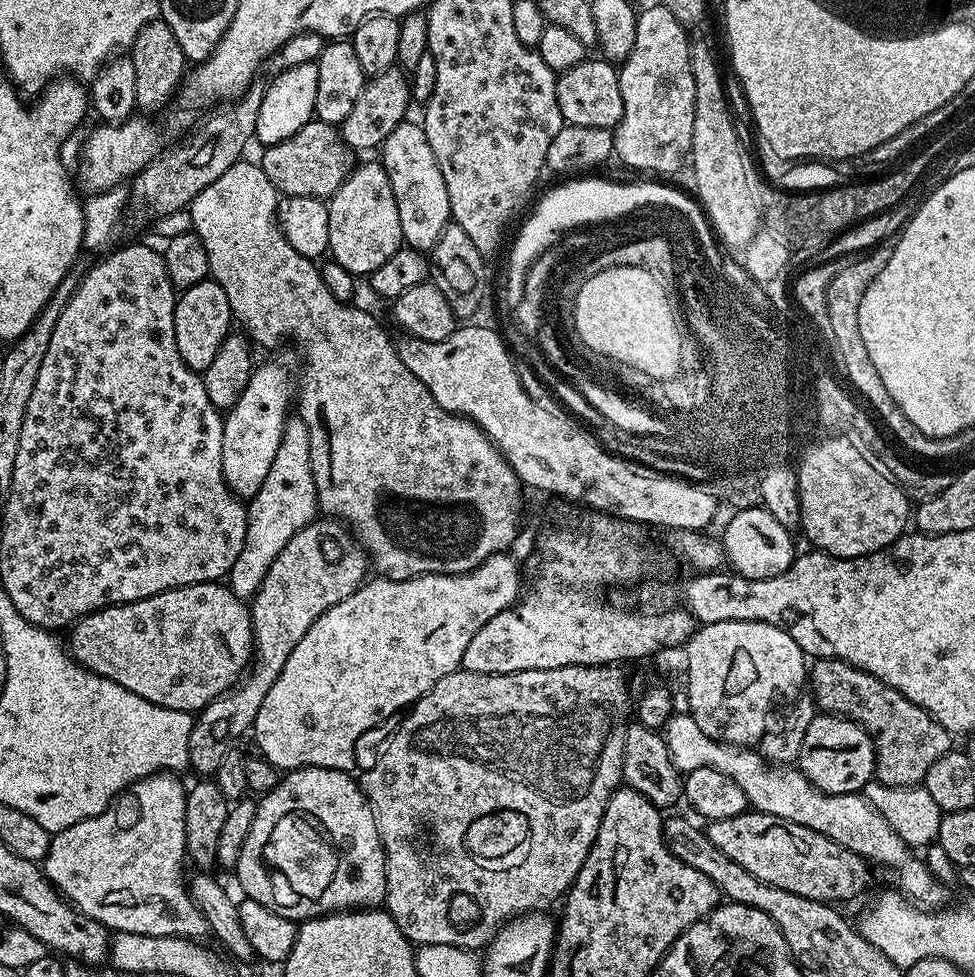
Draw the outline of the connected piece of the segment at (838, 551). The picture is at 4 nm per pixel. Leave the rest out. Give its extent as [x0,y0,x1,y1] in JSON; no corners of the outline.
[795,440,910,560]

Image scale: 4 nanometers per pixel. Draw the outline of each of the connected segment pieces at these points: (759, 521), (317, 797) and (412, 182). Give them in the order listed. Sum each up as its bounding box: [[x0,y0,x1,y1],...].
[[722,506,798,580],[235,768,386,922],[382,123,452,254]]

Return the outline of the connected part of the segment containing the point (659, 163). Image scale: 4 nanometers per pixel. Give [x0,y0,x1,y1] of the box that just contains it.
[614,2,694,176]

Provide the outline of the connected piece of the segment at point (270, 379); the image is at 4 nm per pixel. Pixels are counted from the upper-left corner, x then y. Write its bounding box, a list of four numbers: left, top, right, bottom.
[222,363,298,498]

